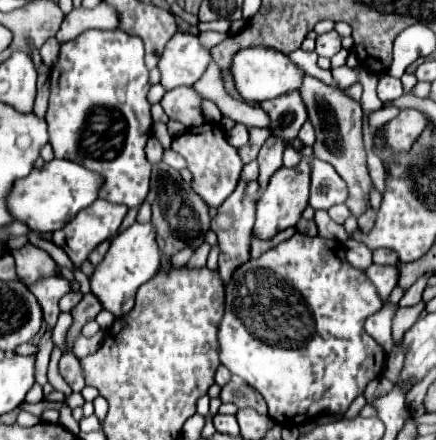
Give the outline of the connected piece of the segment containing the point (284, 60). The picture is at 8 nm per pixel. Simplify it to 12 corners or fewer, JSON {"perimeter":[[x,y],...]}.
{"perimeter":[[269,47],[233,59],[235,87],[251,103],[301,89],[305,71]]}

